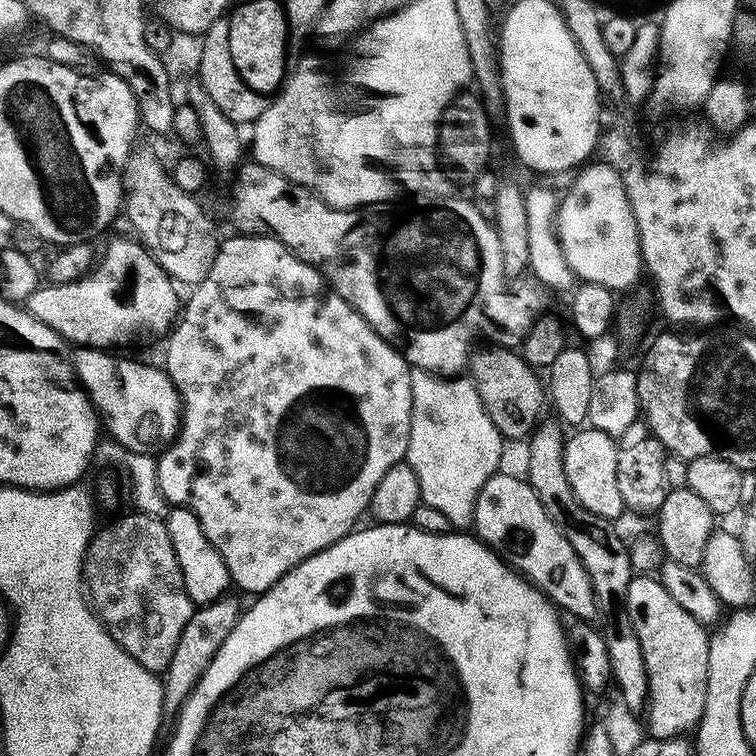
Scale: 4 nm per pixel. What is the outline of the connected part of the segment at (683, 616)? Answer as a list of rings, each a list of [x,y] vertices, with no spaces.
[[[652,574],[633,575],[626,606],[630,622],[640,639],[642,658],[648,671],[648,702],[646,705],[646,732],[653,740],[674,740],[685,735],[684,731],[695,729],[700,723],[706,706],[706,662],[708,661],[709,629],[700,624],[686,610],[678,606],[659,579]]]

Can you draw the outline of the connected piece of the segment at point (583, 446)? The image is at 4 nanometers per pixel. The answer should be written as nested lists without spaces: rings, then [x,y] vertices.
[[[591,426],[581,427],[564,441],[564,469],[566,482],[570,482],[570,490],[574,490],[574,498],[590,510],[590,514],[598,514],[598,518],[619,521],[619,516],[626,512],[621,494],[618,492],[618,460],[620,448],[617,441],[608,433]]]

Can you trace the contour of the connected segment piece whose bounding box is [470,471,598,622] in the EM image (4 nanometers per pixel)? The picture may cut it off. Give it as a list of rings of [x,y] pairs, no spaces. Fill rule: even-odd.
[[[499,471],[491,476],[478,491],[470,528],[477,540],[497,556],[506,558],[507,563],[547,596],[561,613],[569,612],[569,617],[589,622],[597,619],[596,599],[586,566],[582,566],[578,554],[574,554],[574,546],[570,546],[566,534],[562,534],[550,514],[546,514],[527,479],[519,480]]]

